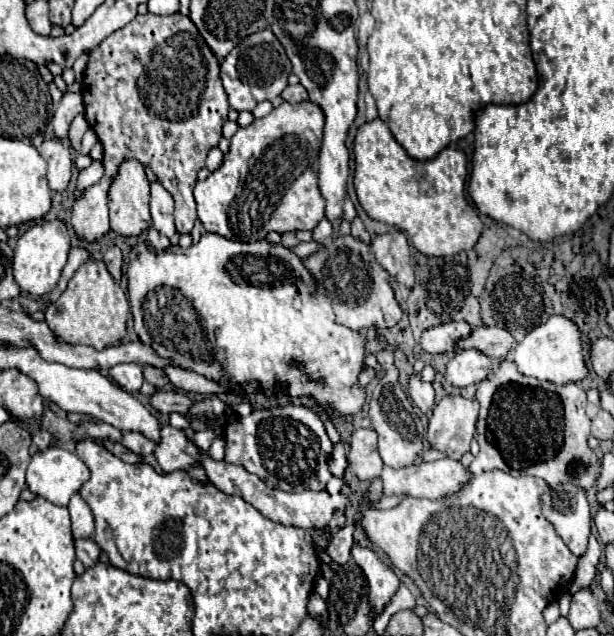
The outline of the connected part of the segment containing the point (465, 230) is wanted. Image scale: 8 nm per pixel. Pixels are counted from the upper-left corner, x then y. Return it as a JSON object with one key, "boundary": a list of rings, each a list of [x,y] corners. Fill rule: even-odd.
{"boundary":[[[381,119],[363,123],[353,141],[355,191],[365,213],[403,231],[423,255],[451,255],[471,249],[483,229],[481,219],[465,199],[467,157],[457,147],[445,147],[427,161],[417,161],[393,139]]]}

